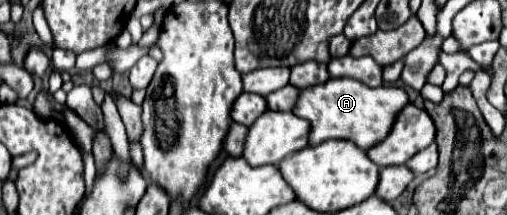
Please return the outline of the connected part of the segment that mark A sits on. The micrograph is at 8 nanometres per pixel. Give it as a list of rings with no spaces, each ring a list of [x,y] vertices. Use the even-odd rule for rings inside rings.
[[[327,79],[323,85],[307,87],[299,91],[299,103],[295,103],[295,115],[307,119],[311,125],[309,145],[319,145],[327,139],[353,141],[361,149],[369,149],[387,137],[397,113],[409,103],[407,93],[397,87],[367,87],[355,79]]]

